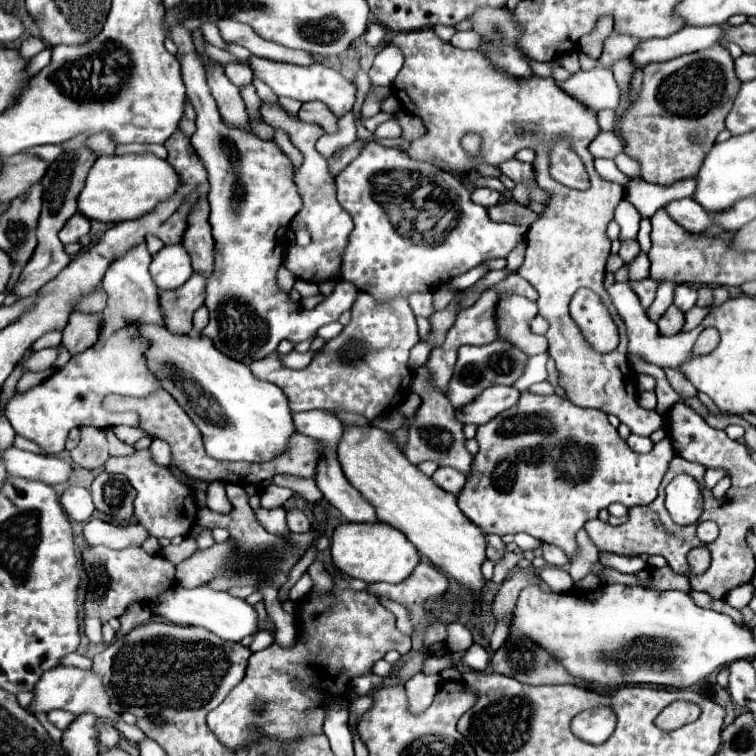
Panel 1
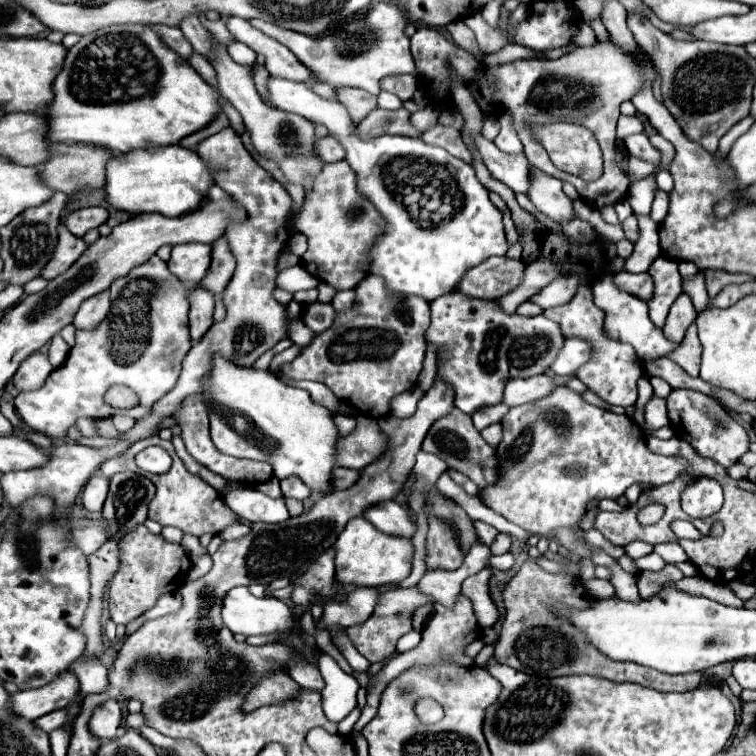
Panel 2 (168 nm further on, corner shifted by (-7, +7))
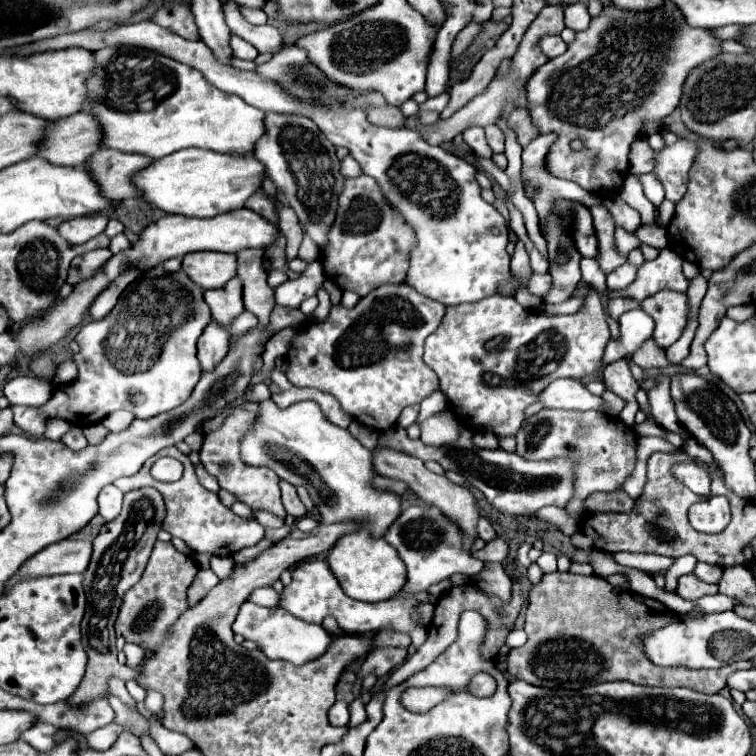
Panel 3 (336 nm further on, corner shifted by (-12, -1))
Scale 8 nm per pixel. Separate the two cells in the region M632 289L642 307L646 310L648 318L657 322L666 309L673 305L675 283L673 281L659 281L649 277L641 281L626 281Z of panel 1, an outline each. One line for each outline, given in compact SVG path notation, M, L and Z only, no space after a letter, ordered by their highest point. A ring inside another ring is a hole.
M648 276L647 279L641 279L641 281L628 280L626 281L626 284L628 284L630 289L636 293L642 307L644 307L645 310L648 310L656 298L658 282Z
M659 281L656 298L649 309L646 310L648 318L657 322L666 309L673 305L675 283L673 281Z

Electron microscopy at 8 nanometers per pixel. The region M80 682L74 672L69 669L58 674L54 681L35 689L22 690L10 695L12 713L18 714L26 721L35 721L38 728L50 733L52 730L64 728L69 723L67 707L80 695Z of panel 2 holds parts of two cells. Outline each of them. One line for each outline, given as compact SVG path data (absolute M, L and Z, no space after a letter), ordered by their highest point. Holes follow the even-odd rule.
M67 669L44 686L11 694L10 707L26 721L35 721L55 710L67 709L80 694L77 675Z
M66 709L55 710L52 713L45 714L45 716L35 720L35 725L48 733L58 728L64 728L67 723L69 723L69 717Z

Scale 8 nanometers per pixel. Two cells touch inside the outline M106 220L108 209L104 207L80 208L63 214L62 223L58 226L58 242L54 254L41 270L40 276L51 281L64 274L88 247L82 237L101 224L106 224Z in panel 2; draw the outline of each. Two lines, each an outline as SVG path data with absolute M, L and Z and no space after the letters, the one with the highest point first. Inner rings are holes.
M104 207L80 208L62 215L62 224L77 238L82 238L87 232L106 224L106 220L108 209Z
M59 223L58 242L55 245L54 254L51 255L50 262L47 262L41 270L40 276L51 281L56 276L64 274L82 256L87 247L88 244L82 238L77 238L65 225Z

